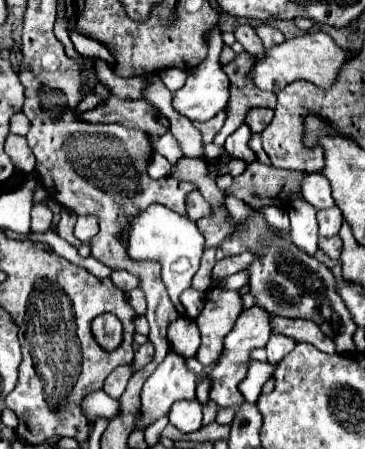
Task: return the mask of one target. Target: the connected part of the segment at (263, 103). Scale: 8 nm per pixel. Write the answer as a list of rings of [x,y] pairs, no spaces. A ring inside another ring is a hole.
[[[242,52],[239,56],[236,55],[233,61],[222,67],[231,82],[230,98],[224,125],[213,140],[216,145],[224,146],[227,137],[238,129],[238,125],[244,123],[246,111],[250,107],[270,107],[270,109],[274,109],[274,105],[276,105],[276,95],[274,93],[260,91],[248,79],[248,71],[250,71],[252,65],[254,65],[254,56]]]

